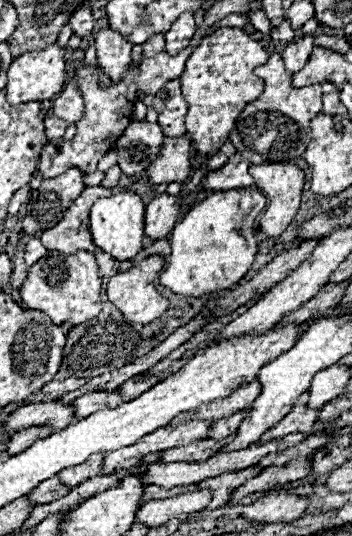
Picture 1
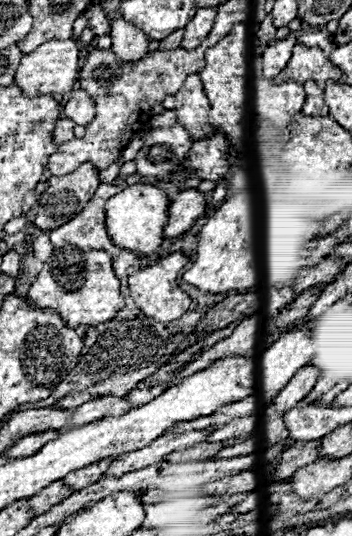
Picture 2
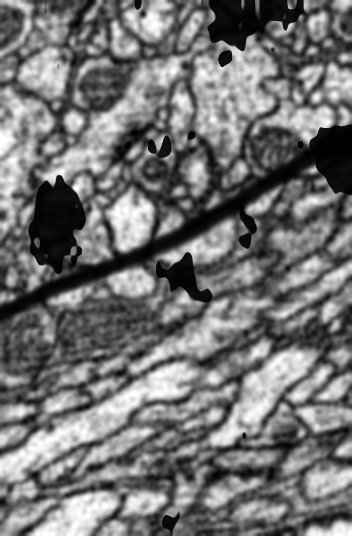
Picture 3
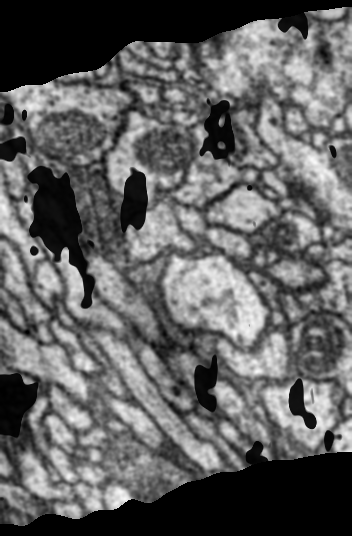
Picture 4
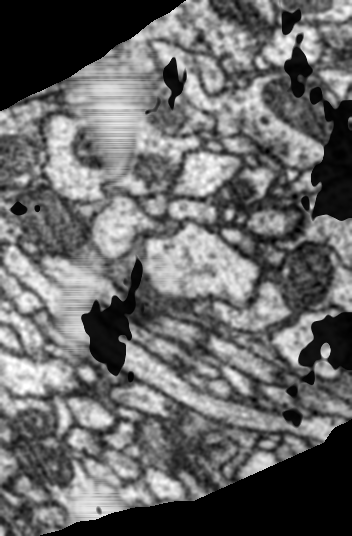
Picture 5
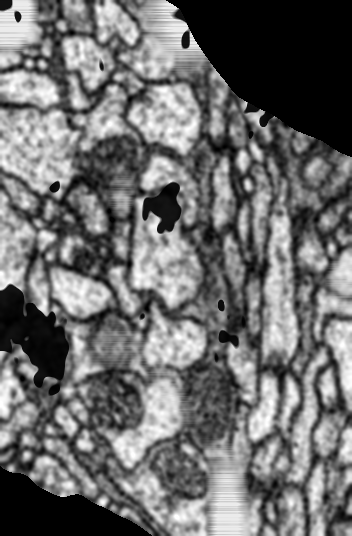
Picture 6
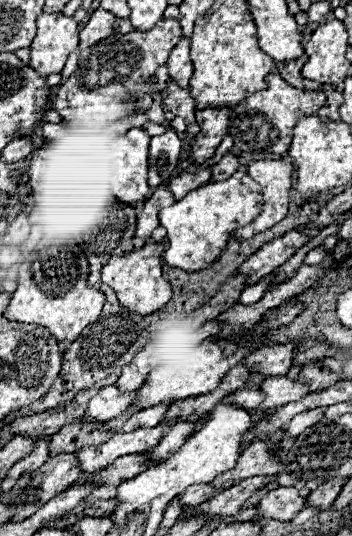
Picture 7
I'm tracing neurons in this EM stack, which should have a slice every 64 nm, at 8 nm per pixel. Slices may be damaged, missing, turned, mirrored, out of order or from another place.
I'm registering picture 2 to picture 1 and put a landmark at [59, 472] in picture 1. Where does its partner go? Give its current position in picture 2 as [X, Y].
[70, 472]

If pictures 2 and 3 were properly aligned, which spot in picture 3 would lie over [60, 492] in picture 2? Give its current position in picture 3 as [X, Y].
[43, 481]

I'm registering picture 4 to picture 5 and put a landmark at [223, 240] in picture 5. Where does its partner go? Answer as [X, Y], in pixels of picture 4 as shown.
[248, 279]

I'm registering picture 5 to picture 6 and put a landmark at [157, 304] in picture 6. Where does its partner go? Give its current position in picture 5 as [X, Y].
[162, 231]

